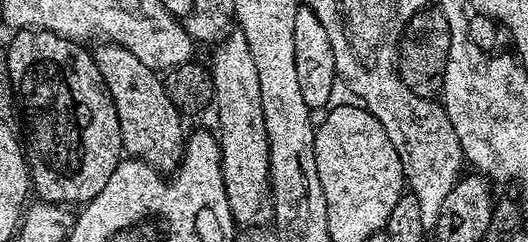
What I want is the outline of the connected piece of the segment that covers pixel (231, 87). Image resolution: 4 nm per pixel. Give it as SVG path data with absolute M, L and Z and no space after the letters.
M239 30L229 31L211 50L212 64L210 71L213 80L214 111L216 124L220 127L220 165L222 178L226 186L226 198L230 202L232 218L240 226L252 226L260 216L260 211L266 208L266 195L270 190L268 178L268 135L266 122L262 118L262 89L258 82L258 70L254 66L254 58L246 46L246 38Z

